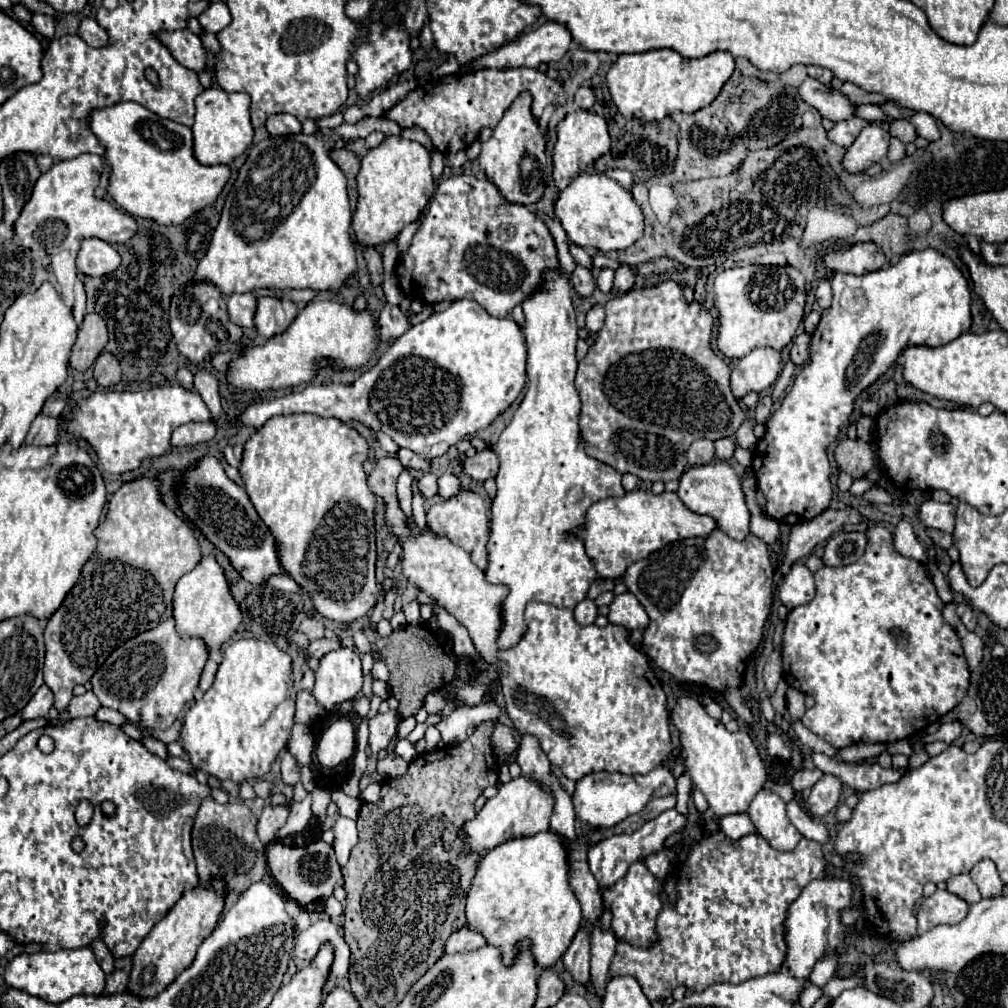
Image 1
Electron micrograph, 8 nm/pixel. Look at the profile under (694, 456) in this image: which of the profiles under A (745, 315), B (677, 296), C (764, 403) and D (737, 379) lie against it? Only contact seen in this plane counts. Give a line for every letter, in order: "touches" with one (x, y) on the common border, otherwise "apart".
A: apart
B: touches (691, 443)
C: apart
D: apart

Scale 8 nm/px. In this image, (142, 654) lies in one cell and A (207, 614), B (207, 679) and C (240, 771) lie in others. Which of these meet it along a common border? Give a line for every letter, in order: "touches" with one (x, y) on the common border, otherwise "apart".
A: touches (190, 636)
B: touches (202, 672)
C: touches (186, 709)

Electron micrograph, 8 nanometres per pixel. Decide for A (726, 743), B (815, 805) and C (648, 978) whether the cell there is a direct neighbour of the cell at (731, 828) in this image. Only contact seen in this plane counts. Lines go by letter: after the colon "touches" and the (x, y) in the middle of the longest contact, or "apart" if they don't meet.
A: touches (732, 813)
B: apart
C: touches (735, 839)

